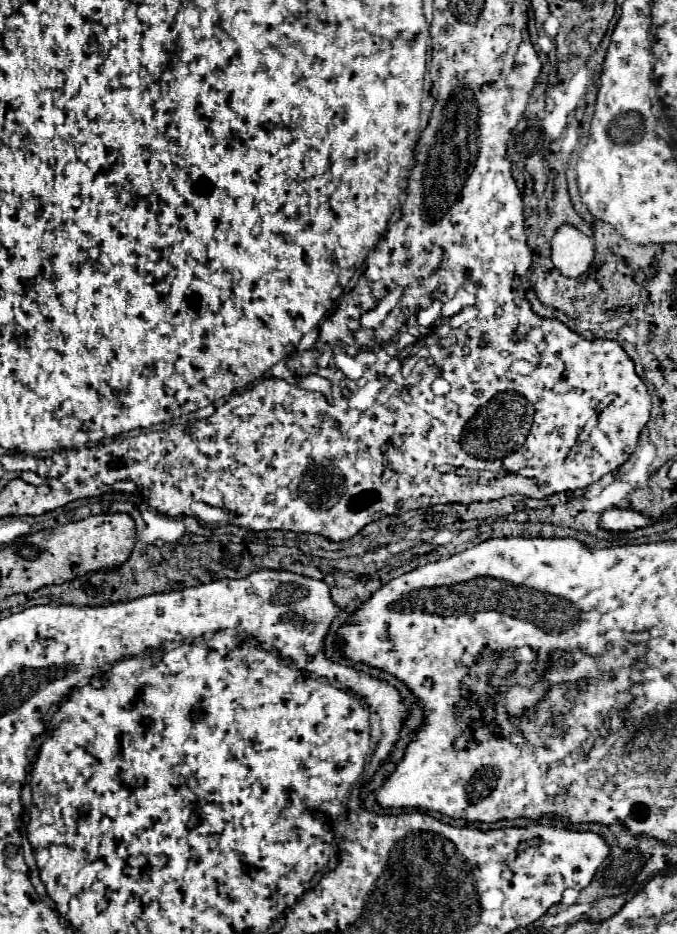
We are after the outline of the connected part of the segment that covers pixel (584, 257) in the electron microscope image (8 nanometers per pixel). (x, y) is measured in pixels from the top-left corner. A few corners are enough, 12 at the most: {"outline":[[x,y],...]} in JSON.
{"outline":[[561,225],[551,241],[553,265],[579,277],[593,263],[593,239]]}

